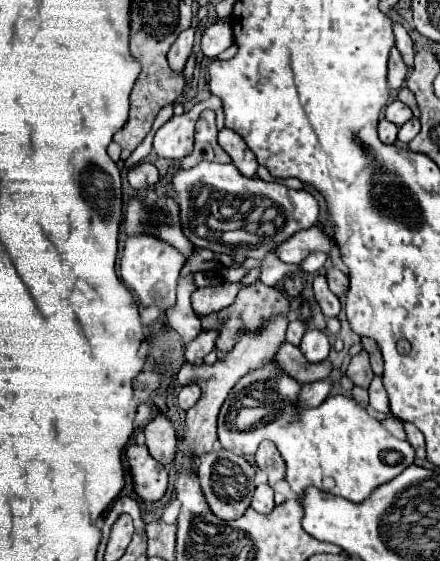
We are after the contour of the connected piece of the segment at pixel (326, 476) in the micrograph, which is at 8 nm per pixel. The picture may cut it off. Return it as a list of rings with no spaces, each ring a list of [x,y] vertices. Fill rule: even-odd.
[[[270,357],[262,369],[246,373],[236,383],[218,415],[218,439],[222,447],[238,455],[254,455],[258,445],[268,439],[284,457],[288,467],[286,481],[296,495],[300,495],[308,485],[314,485],[354,503],[364,501],[378,485],[394,479],[414,463],[412,445],[392,437],[380,421],[370,417],[348,395],[334,395],[330,401],[324,401],[324,405],[318,407],[300,407],[296,419],[288,421],[290,409],[298,409],[298,395],[300,385],[278,369],[276,357]],[[266,385],[270,385],[270,389],[266,389]],[[238,411],[244,415],[246,411],[258,411],[258,417],[250,415],[242,421]]]

